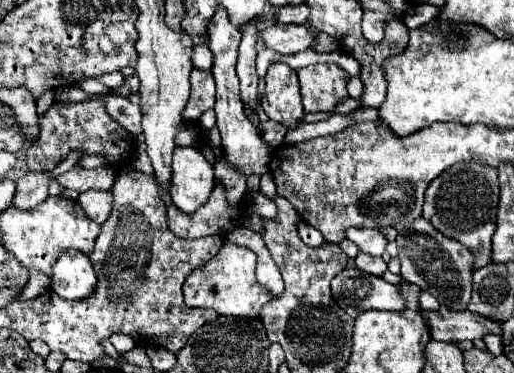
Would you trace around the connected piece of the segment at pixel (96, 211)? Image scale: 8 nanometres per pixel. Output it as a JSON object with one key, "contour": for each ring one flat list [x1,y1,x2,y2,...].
{"contour":[[85,191,79,195,79,205,95,223,105,223,111,211,111,195,107,191]]}

